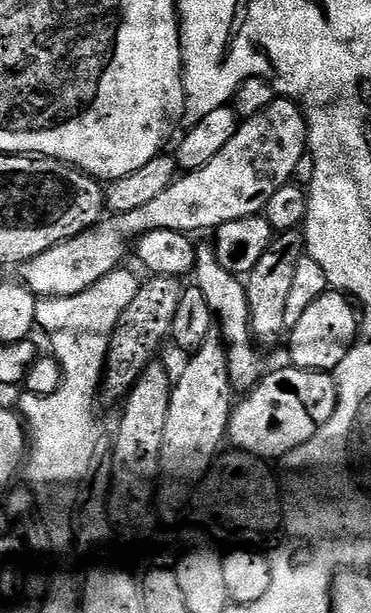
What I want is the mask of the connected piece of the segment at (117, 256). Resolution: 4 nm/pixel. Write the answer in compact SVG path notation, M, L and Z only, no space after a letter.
M277 97L275 102L262 108L262 112L258 112L253 118L243 119L239 128L234 132L234 136L230 136L230 144L226 144L226 148L222 148L218 156L214 156L212 160L202 164L197 170L181 173L175 182L170 183L162 192L158 192L158 196L154 196L146 204L133 210L116 212L108 216L112 218L101 217L99 219L101 222L97 226L92 226L89 230L82 231L81 234L72 234L69 238L62 239L61 242L54 243L53 241L47 248L33 253L23 263L25 264L23 281L29 290L40 296L67 296L87 289L97 278L119 267L123 263L120 261L123 260L124 253L127 250L129 253L133 239L147 230L170 228L171 230L193 232L192 230L198 226L210 225L211 227L213 223L225 216L247 215L253 208L267 202L268 197L278 188L293 181L298 168L298 160L302 160L307 150L308 121L304 119L303 110L287 97Z

